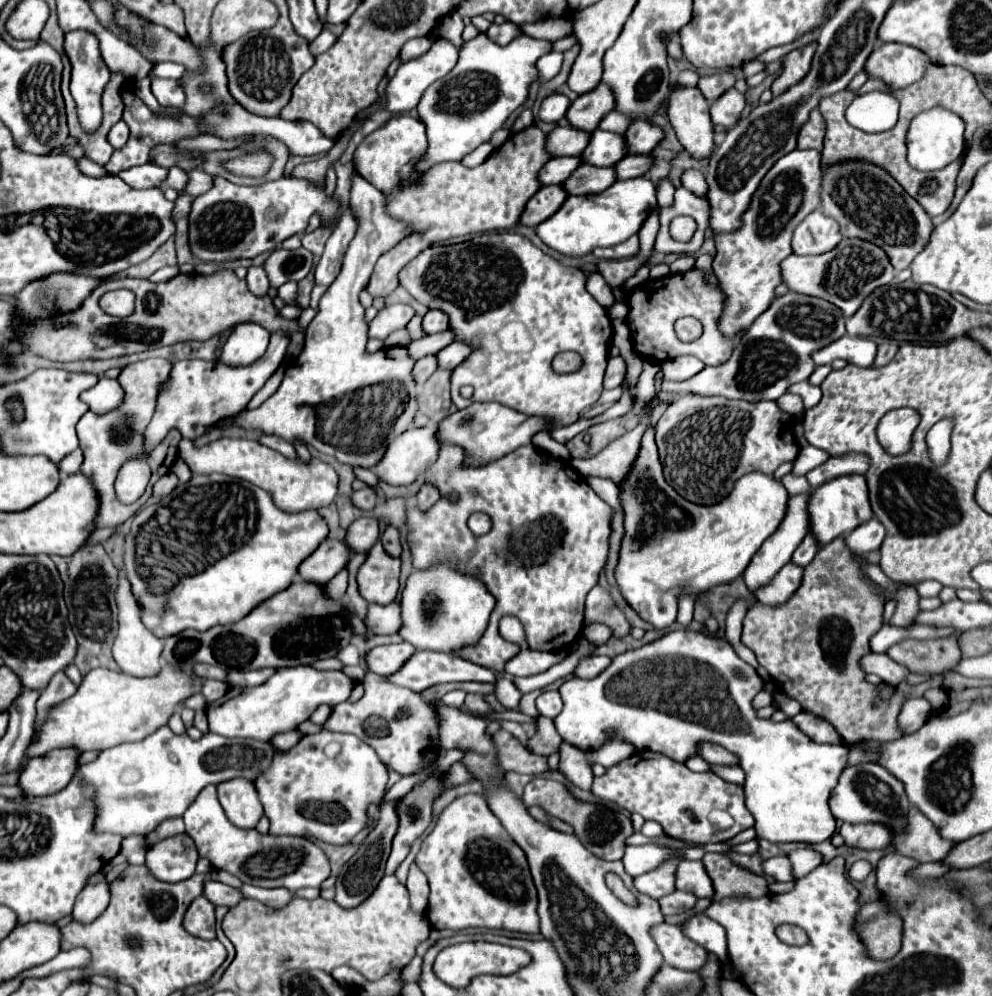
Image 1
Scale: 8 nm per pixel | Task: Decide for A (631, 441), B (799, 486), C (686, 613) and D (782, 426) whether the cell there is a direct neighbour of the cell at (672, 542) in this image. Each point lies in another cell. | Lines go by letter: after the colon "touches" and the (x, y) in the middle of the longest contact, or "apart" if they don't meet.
A: touches (637, 453)
B: touches (785, 488)
C: touches (685, 595)
D: touches (685, 497)

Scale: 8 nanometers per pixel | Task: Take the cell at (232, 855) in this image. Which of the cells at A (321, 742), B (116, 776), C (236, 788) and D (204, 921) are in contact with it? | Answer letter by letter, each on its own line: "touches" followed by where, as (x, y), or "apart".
A: touches (294, 835)
B: touches (195, 797)
C: touches (226, 815)
D: apart

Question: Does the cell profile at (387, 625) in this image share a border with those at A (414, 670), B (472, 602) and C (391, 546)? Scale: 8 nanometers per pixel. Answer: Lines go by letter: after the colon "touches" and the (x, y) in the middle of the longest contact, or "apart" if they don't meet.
A: apart
B: touches (400, 618)
C: apart

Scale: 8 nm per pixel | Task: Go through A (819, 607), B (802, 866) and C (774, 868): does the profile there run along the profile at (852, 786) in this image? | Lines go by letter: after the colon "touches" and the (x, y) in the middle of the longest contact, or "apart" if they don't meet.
A: touches (862, 763)
B: apart
C: apart

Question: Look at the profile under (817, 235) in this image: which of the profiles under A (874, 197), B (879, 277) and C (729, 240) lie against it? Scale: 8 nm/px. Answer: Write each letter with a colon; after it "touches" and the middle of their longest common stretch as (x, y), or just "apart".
A: touches (833, 219)
B: touches (818, 254)
C: touches (797, 226)

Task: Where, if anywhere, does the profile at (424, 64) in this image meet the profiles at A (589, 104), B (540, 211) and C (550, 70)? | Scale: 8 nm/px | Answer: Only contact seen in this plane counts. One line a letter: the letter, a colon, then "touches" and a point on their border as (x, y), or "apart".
A: apart
B: apart
C: apart

